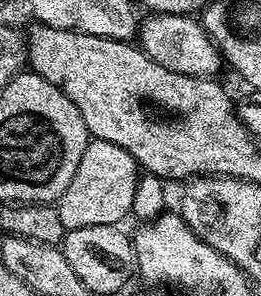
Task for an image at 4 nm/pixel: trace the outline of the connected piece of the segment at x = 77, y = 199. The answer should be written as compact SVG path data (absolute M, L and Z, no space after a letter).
M90 140L87 151L83 151L83 159L79 159L79 167L75 167L71 183L67 183L67 191L63 191L61 198L55 202L59 219L63 219L63 227L68 231L79 227L121 225L124 217L132 214L138 180L137 160L123 151L123 147Z

